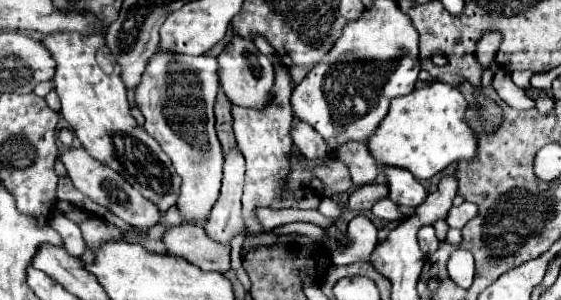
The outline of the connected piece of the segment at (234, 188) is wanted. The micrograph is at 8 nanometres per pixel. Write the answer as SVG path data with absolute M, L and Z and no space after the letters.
M232 147L232 151L226 153L224 179L222 179L222 191L218 203L214 205L212 215L204 225L206 233L214 241L228 243L238 231L244 233L244 225L240 217L242 187L244 187L244 157L238 151L238 147Z

